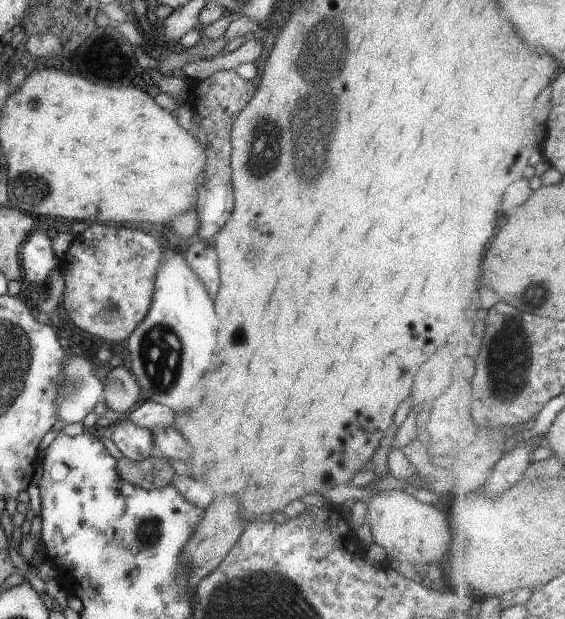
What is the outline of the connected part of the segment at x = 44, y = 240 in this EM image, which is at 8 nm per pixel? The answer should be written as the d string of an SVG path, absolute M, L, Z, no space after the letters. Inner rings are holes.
M32 230L20 249L20 266L25 280L36 286L47 283L59 259L52 253L51 239L42 231Z

